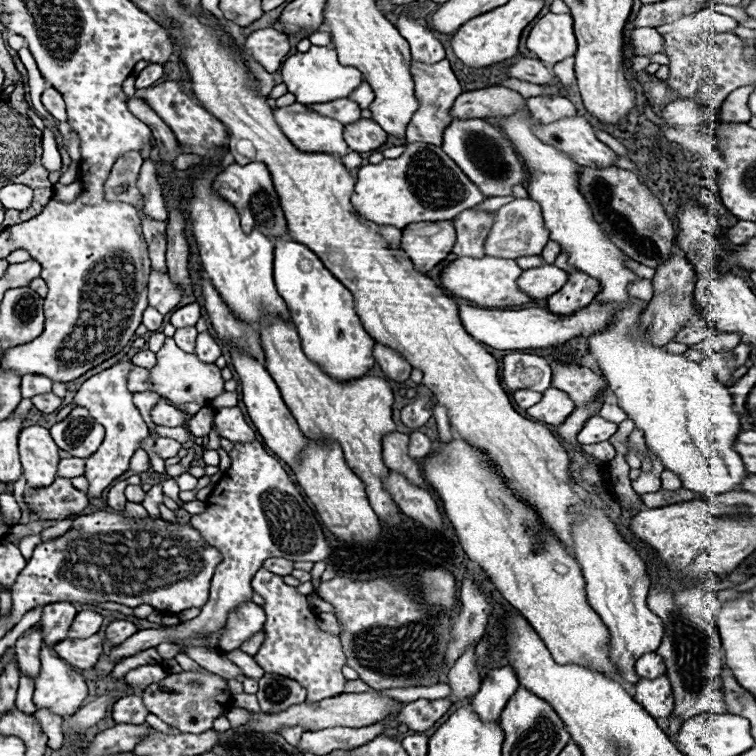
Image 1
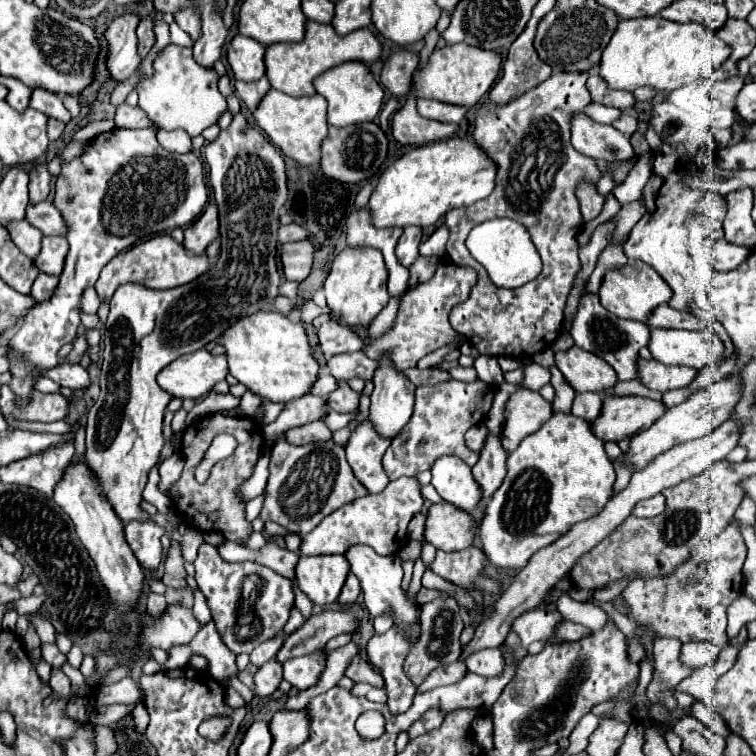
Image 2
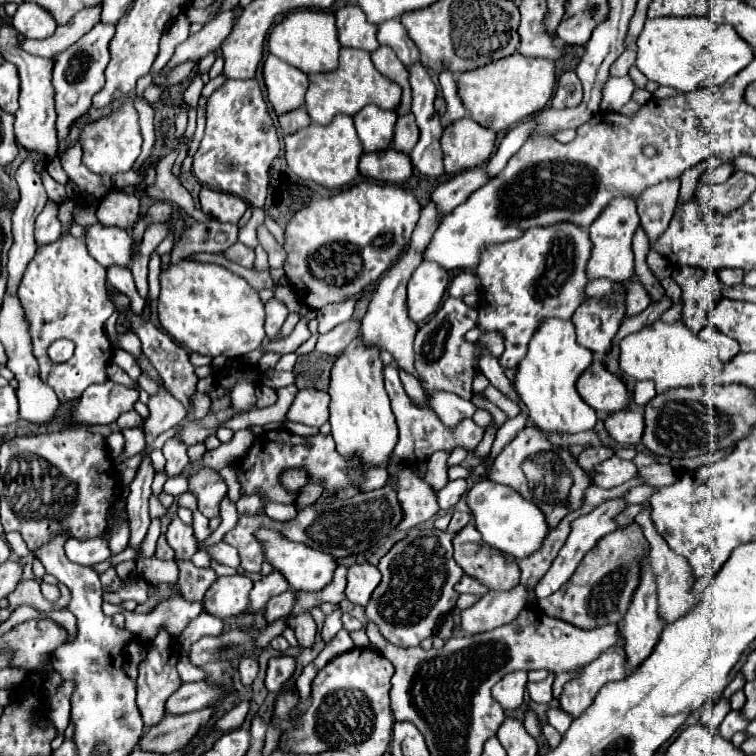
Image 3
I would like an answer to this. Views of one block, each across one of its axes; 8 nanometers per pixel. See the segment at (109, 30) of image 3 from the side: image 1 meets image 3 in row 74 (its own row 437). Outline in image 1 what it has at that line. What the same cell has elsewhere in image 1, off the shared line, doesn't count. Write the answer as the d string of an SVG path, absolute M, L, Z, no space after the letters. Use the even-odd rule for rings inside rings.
M76 406L66 420L54 424L50 432L60 450L82 458L92 456L104 440L104 428L80 406Z

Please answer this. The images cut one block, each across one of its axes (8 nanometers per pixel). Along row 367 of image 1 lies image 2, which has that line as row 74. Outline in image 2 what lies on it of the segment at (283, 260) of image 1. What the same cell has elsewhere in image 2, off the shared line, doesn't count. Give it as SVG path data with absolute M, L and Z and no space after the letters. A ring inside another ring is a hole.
M346 62L338 64L338 68L330 68L330 72L322 72L322 76L314 78L314 88L328 102L328 124L342 128L358 122L372 122L382 108L384 88L374 80L368 64Z

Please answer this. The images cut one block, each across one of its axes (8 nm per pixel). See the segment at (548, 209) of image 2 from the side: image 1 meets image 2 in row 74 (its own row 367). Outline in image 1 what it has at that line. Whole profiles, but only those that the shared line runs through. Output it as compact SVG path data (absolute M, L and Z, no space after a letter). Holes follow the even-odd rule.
M552 362L552 386L568 392L576 406L588 404L606 388L604 380L600 380L600 376L596 376L590 368L564 362Z

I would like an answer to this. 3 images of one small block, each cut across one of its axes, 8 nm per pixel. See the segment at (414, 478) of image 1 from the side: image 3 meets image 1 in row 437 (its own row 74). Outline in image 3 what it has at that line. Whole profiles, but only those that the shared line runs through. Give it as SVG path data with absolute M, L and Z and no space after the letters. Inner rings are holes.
M380 46L374 52L370 52L372 64L376 66L378 72L382 72L384 76L388 76L390 80L398 82L402 86L402 102L398 106L398 114L406 114L410 112L410 84L408 84L408 70L406 66L402 66L402 62L398 60L398 56L394 56L392 48Z

